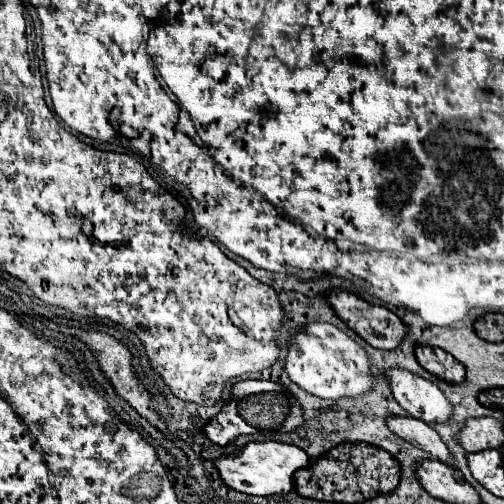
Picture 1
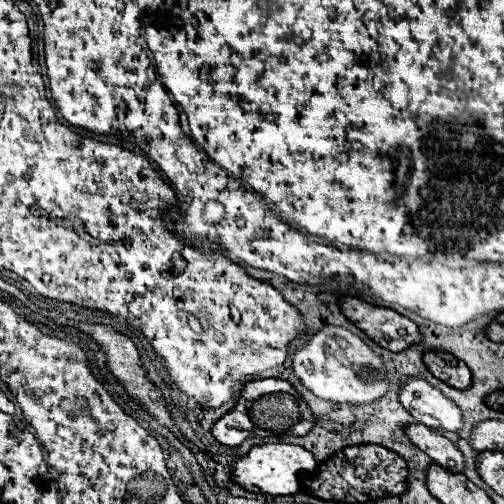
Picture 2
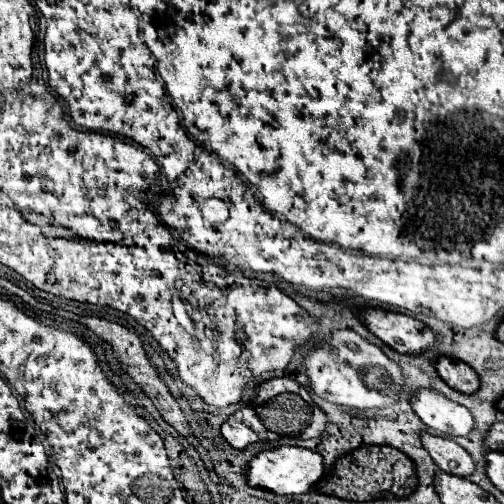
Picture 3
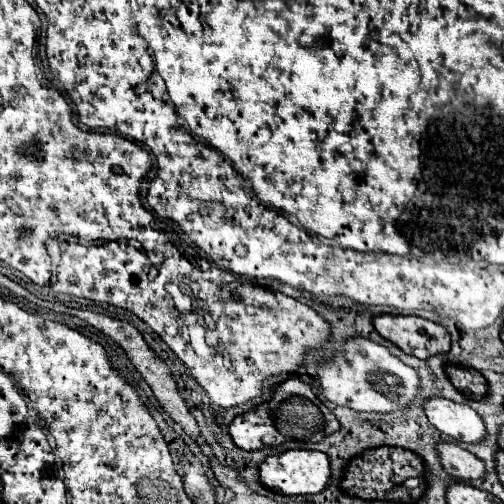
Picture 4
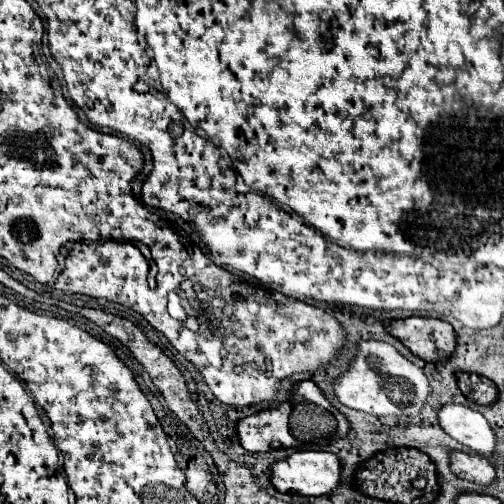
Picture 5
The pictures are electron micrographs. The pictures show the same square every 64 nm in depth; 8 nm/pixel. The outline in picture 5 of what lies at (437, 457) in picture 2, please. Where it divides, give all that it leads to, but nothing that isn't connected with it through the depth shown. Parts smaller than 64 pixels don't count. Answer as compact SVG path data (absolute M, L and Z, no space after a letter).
M450 452L450 470L468 482L476 484L492 484L494 480L494 468L488 462L488 458L478 454L466 454L466 452Z

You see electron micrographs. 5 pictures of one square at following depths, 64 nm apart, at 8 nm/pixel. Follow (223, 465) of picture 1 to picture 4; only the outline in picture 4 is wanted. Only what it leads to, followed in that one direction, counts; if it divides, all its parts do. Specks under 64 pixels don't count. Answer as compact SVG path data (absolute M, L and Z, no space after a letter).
M294 448L294 450L282 452L280 456L266 456L264 462L260 462L258 466L258 476L260 476L260 484L284 496L318 494L324 490L326 480L330 478L330 462L324 452Z

